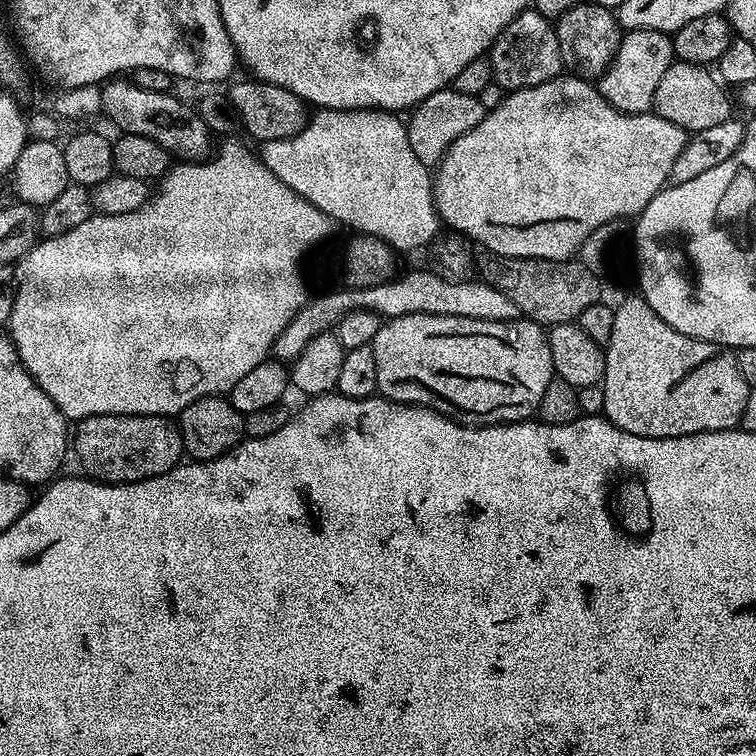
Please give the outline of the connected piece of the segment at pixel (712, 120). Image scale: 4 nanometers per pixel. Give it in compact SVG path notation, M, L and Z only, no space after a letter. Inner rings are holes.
M671 64L654 91L651 111L666 118L666 122L674 122L674 126L689 134L718 126L718 122L726 122L733 115L732 104L724 93L725 85L708 72L711 71L703 64Z

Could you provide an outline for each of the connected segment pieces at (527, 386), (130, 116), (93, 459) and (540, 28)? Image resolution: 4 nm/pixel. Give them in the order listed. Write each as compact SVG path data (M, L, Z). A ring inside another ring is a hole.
M411 312L385 319L378 334L374 334L370 347L374 354L374 367L378 369L376 392L385 400L435 408L462 424L473 426L527 421L531 417L528 415L539 409L542 394L554 378L547 331L527 318L503 324Z
M116 78L105 83L101 92L103 115L108 115L120 127L121 133L153 139L169 157L180 162L203 162L209 159L213 151L213 133L209 132L206 122L202 122L199 111L193 105L191 108L183 104L176 94L142 90L128 78Z
M87 416L85 420L79 421L74 428L74 452L80 459L80 464L85 468L87 475L93 480L99 480L102 484L133 484L139 480L149 480L155 476L166 474L181 463L182 453L184 452L184 443L180 441L180 429L171 419L163 416Z
M535 10L519 12L498 34L490 49L492 78L495 84L508 92L520 88L533 88L542 82L552 80L565 71L566 62L558 46L555 23L549 17Z

